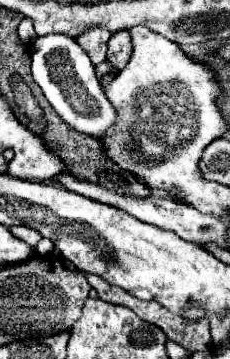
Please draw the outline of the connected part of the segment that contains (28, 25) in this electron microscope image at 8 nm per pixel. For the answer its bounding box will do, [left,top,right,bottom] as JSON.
[18,17,36,43]

